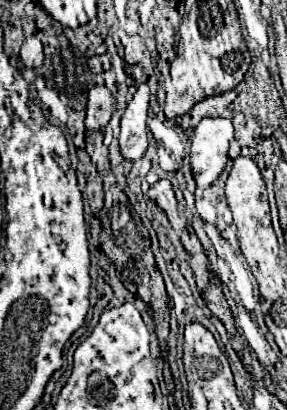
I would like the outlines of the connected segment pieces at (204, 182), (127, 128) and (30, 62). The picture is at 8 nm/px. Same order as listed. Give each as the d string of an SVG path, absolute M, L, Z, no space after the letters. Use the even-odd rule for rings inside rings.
M206 117L198 123L190 147L190 165L198 187L206 189L220 177L232 139L234 127L230 119Z
M142 83L120 119L118 143L122 157L128 161L142 159L148 147L148 127L146 127L148 99L150 99L150 89L146 83Z
M34 35L26 37L26 41L24 41L22 49L20 49L20 59L30 69L36 69L36 67L42 65L44 53L42 53L42 43L40 43L38 37L34 37Z

